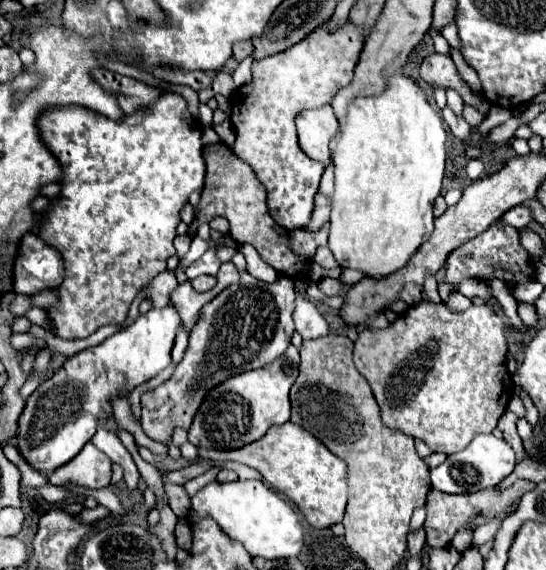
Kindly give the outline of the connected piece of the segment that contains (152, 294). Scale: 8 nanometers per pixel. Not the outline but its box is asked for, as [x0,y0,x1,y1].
[143,271,177,307]

